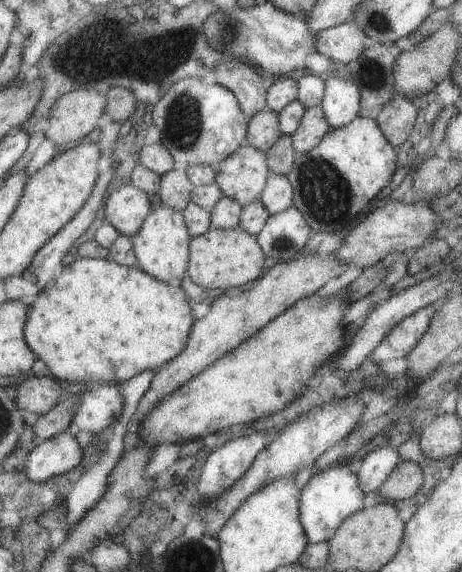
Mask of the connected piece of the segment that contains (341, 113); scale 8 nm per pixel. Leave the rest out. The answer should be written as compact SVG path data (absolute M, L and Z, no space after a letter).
M330 77L324 81L323 95L319 102L324 120L329 128L338 128L348 124L358 116L360 93L350 80Z

